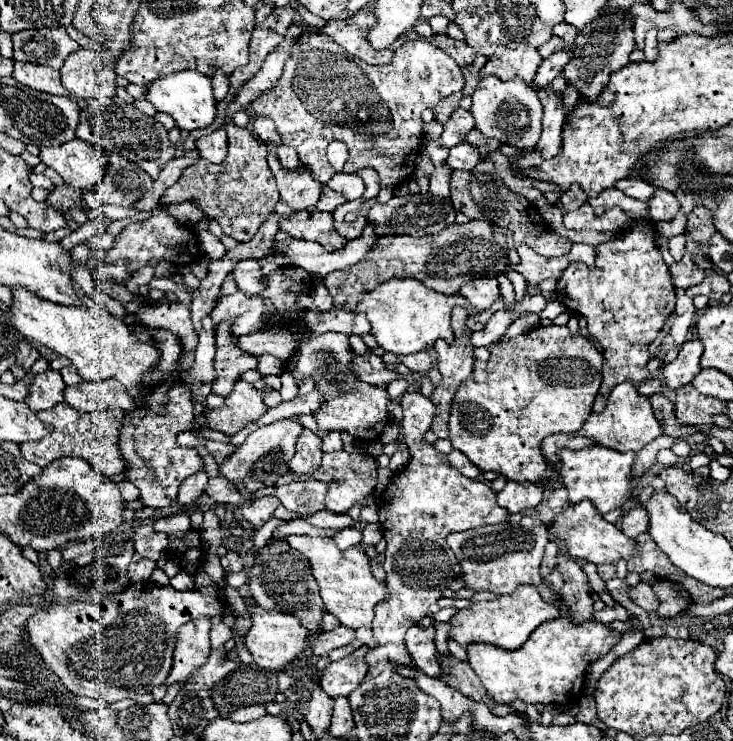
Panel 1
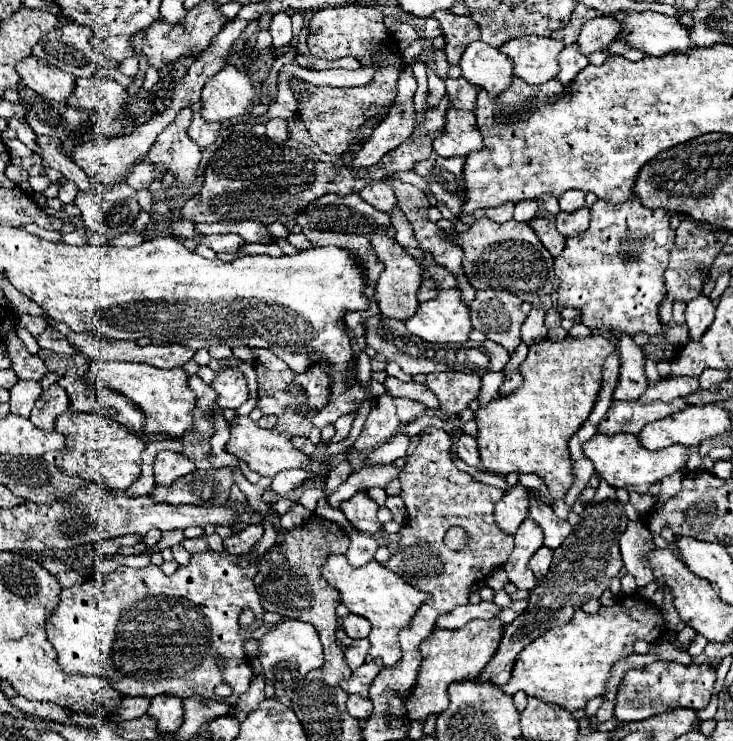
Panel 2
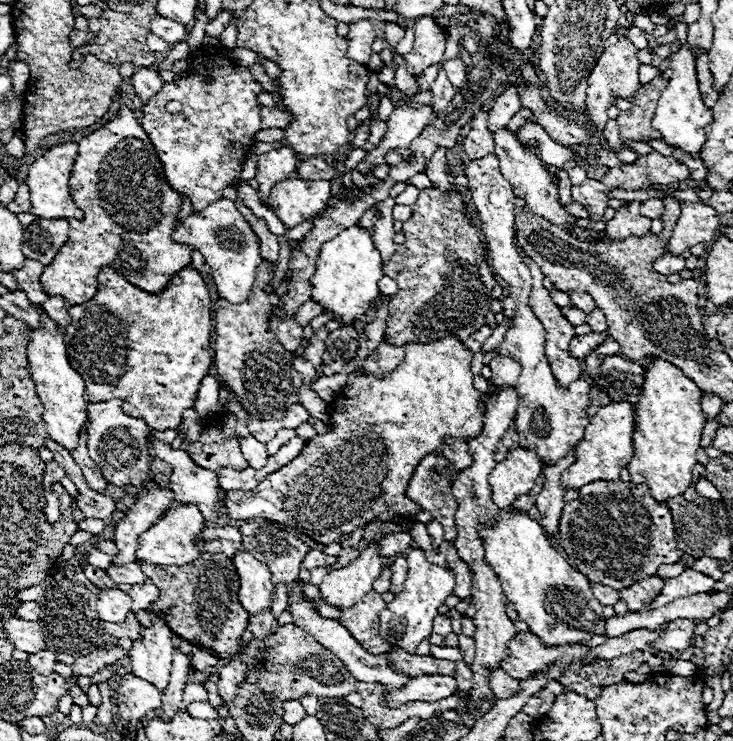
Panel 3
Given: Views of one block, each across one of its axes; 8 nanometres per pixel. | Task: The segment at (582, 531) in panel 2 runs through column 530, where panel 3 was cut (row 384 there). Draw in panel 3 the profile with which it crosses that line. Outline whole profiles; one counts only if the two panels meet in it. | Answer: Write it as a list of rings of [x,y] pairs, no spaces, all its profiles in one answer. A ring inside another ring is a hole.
[[[606,356],[600,364],[600,380],[586,378],[590,386],[600,386],[606,390],[612,402],[636,404],[642,394],[644,368],[622,356]]]

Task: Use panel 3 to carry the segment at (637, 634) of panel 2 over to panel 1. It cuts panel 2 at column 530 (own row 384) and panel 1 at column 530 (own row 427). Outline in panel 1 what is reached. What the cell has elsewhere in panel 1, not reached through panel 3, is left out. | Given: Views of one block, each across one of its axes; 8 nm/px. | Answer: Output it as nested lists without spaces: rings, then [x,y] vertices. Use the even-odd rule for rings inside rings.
[[[554,618],[540,624],[530,640],[518,652],[502,652],[502,648],[486,648],[486,644],[472,644],[466,648],[472,670],[480,676],[486,692],[500,704],[522,700],[526,704],[560,704],[568,706],[578,700],[584,690],[588,668],[606,656],[624,632],[610,628],[598,620],[574,624],[570,618]]]

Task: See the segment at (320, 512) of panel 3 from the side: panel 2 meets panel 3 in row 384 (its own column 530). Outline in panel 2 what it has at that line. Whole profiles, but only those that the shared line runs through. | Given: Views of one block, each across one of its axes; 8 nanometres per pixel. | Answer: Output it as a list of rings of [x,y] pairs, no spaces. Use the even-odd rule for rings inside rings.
[[[600,334],[586,338],[568,336],[558,342],[544,338],[532,344],[526,360],[518,366],[524,378],[522,384],[474,412],[482,470],[498,476],[510,472],[536,474],[544,480],[554,500],[562,498],[574,482],[574,476],[570,476],[568,440],[592,412],[602,386],[602,366],[612,352],[614,342]]]

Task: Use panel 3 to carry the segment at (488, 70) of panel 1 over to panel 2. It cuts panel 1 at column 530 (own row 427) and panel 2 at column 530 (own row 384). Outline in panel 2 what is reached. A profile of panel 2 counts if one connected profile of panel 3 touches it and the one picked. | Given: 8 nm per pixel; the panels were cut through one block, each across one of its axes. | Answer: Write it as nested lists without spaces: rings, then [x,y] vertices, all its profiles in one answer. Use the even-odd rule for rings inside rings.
[[[520,36],[500,46],[500,52],[512,58],[514,76],[526,84],[544,84],[558,74],[558,54],[564,48],[562,40],[542,36]]]

